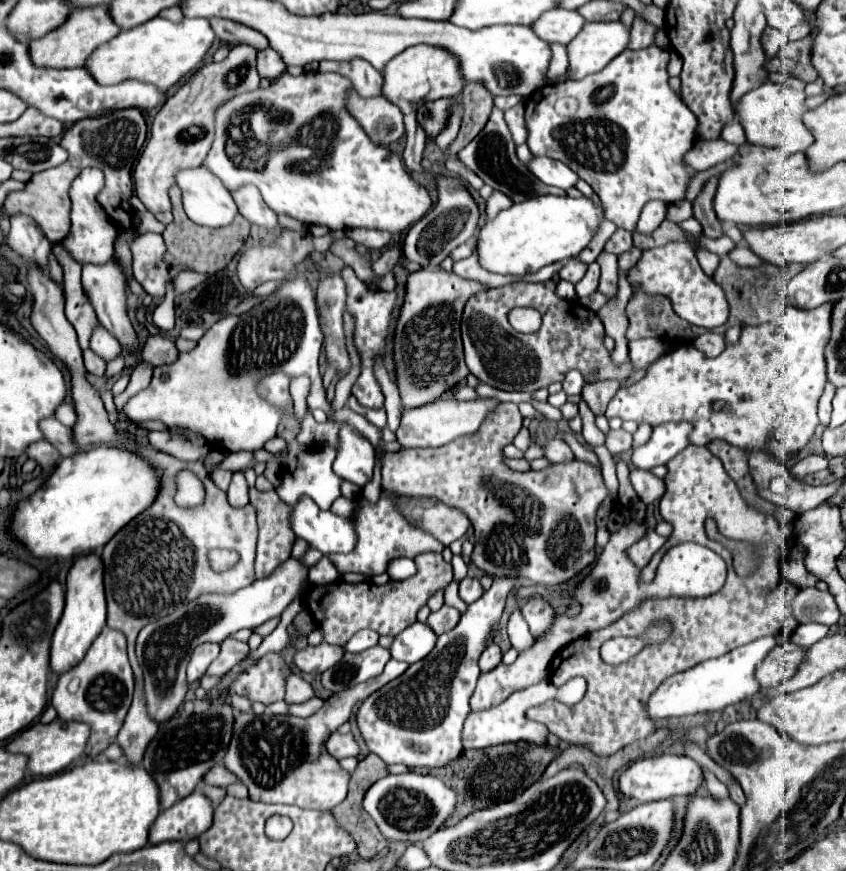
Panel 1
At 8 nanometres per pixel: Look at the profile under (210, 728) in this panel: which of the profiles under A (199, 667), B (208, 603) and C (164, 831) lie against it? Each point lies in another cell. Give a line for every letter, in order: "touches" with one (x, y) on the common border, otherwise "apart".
A: apart
B: touches (168, 718)
C: touches (183, 798)

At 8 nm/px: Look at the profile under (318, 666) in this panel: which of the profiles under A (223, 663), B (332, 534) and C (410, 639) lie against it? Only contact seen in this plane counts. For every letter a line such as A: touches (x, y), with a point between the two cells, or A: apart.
A: apart
B: apart
C: apart

